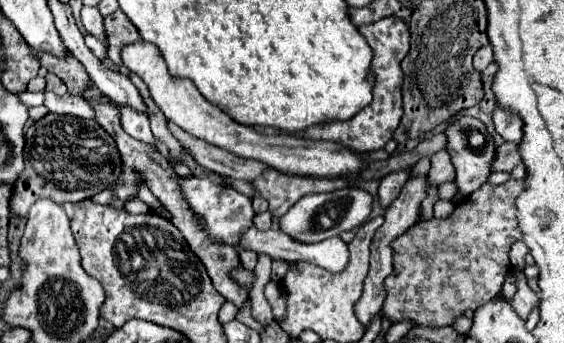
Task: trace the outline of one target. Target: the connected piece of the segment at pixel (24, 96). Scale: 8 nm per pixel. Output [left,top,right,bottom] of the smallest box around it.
[16,92,44,106]

